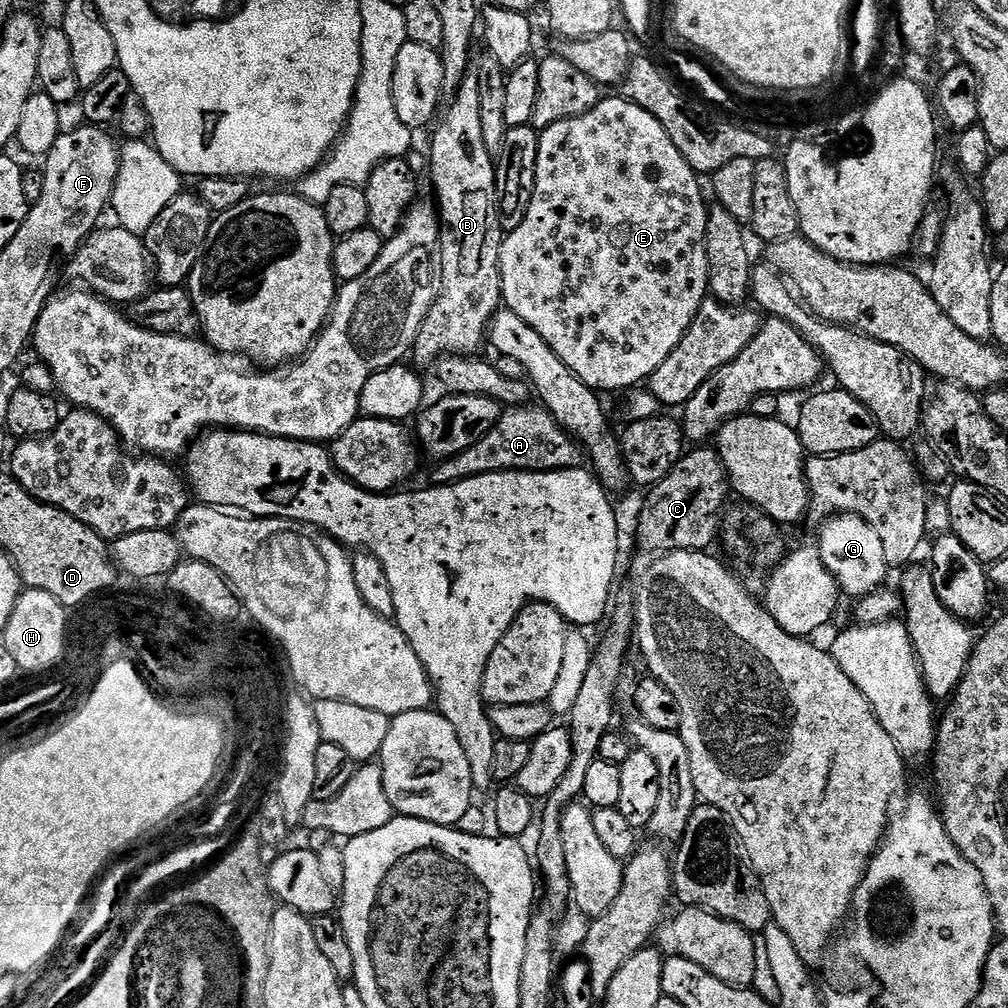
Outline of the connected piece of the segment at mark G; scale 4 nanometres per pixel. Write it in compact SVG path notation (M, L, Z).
M837 514L823 521L818 551L826 570L836 580L836 587L845 597L869 596L885 583L890 575L884 543L862 518Z

